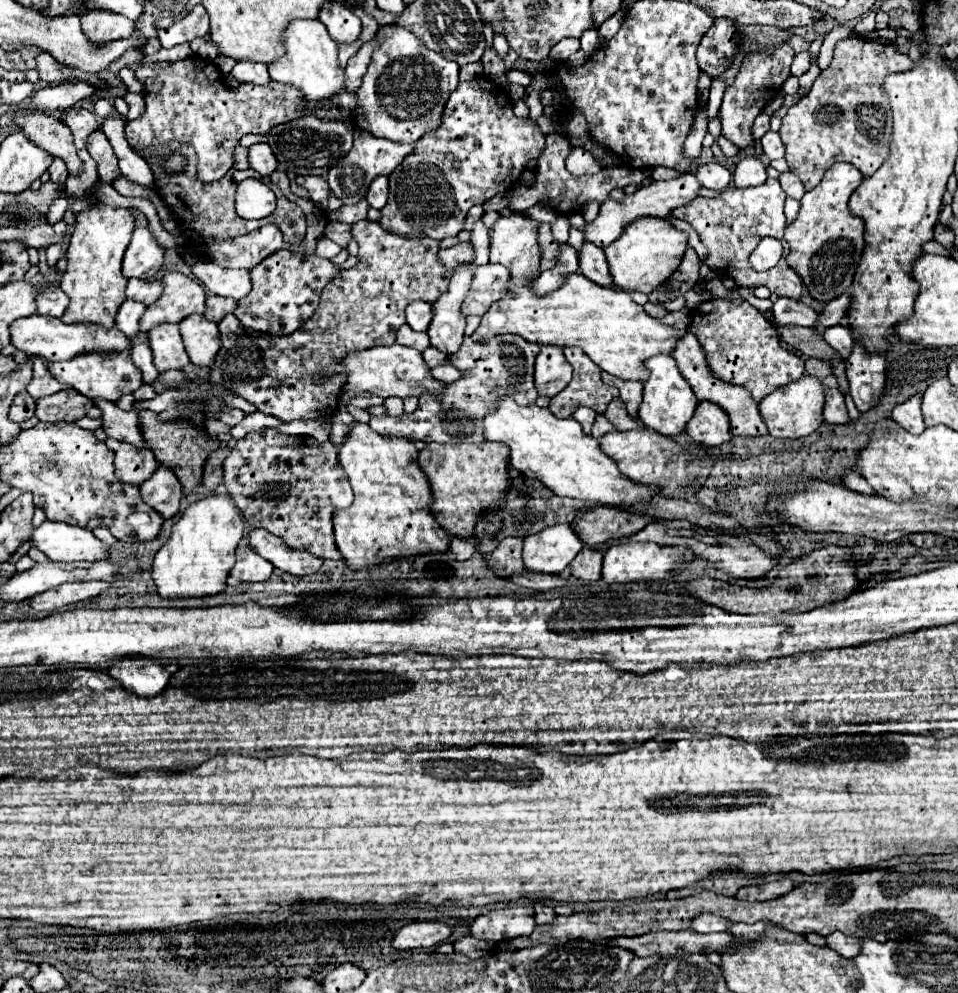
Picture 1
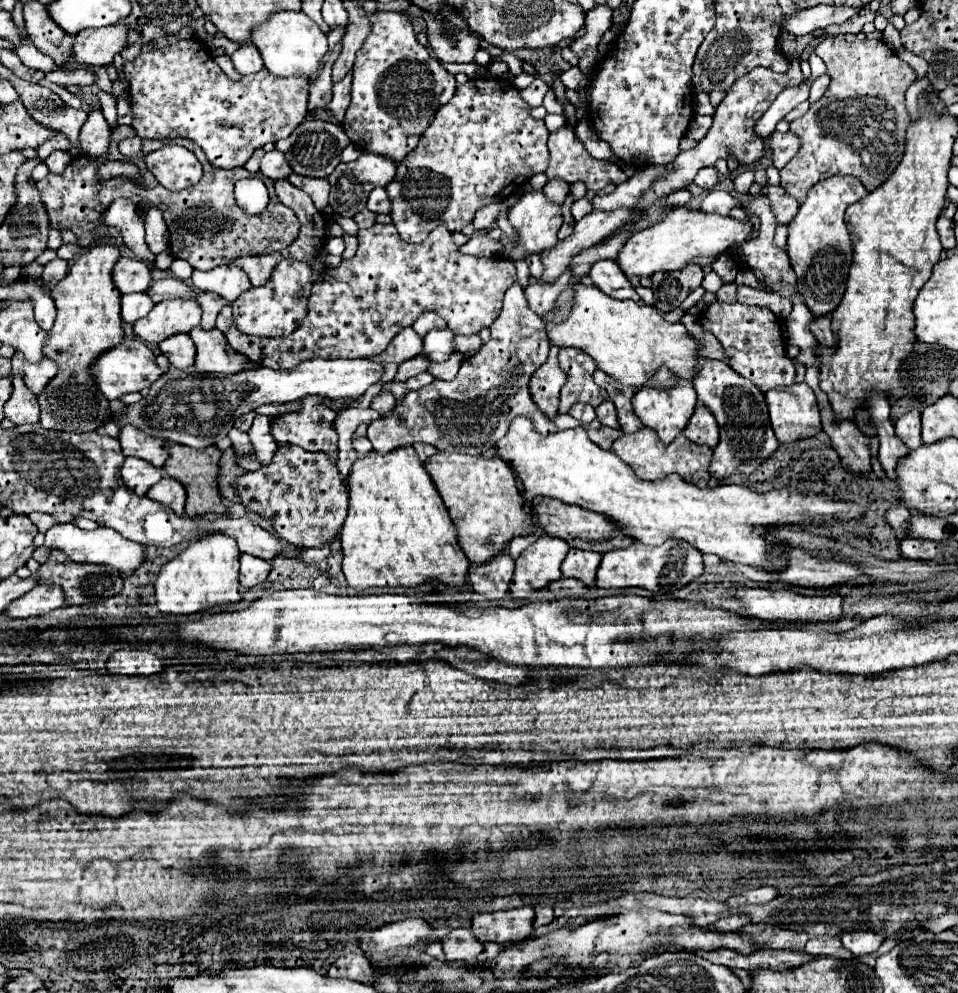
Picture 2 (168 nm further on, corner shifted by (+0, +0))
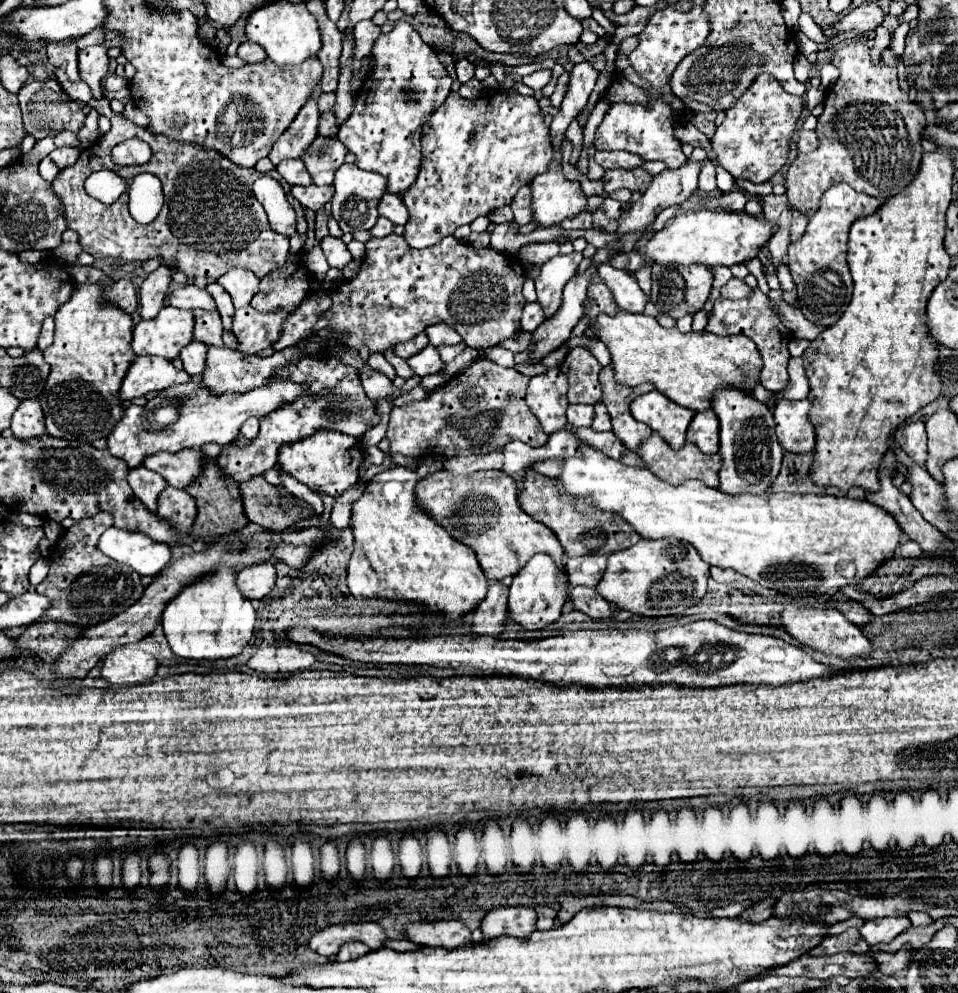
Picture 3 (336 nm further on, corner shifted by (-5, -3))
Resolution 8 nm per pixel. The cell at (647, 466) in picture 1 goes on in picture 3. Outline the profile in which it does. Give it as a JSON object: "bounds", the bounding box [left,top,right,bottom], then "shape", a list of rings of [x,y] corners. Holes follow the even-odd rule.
{"bounds":[639,434,721,488],"shape":[[[651,434],[651,438],[647,442],[643,442],[639,456],[647,462],[647,468],[661,480],[677,486],[683,484],[685,480],[701,480],[711,488],[719,486],[719,476],[717,472],[721,470],[721,456],[719,454],[703,454],[699,452],[699,448],[695,444],[685,444],[681,450],[673,450],[661,436]]]}

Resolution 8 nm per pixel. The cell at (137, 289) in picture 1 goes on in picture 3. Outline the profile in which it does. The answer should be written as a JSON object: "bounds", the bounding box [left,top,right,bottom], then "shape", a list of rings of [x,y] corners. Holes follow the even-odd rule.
{"bounds":[169,284,215,310],"shape":[[[185,284],[177,290],[173,290],[169,294],[169,304],[183,308],[183,310],[195,310],[195,308],[215,310],[215,304],[213,304],[209,292],[205,288],[197,288],[195,284]]]}

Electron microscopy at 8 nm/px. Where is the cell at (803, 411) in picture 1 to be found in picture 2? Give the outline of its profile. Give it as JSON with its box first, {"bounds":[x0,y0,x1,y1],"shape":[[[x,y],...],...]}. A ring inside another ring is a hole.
{"bounds":[766,383,822,443],"shape":[[[808,383],[790,385],[788,391],[766,393],[772,429],[780,443],[814,437],[822,431],[816,395]]]}

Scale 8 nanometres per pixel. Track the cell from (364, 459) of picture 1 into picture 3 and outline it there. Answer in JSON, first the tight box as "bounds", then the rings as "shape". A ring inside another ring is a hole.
{"bounds":[347,466,487,618],"shape":[[[395,466],[373,478],[367,484],[363,496],[353,504],[351,524],[355,536],[355,550],[347,568],[347,586],[353,598],[383,598],[401,602],[419,602],[427,606],[431,614],[443,614],[445,618],[459,618],[477,608],[477,604],[487,596],[487,578],[481,572],[481,564],[473,550],[465,544],[453,540],[441,526],[435,524],[415,502],[413,488],[417,484],[417,474],[409,468]]]}

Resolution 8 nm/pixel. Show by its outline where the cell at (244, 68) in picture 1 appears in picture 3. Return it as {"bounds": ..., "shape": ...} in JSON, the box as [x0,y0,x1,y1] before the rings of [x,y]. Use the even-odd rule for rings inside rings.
{"bounds":[237,40,267,64],"shape":[[[247,40],[247,42],[243,42],[243,44],[239,46],[237,56],[243,58],[245,62],[249,62],[249,64],[257,64],[257,62],[263,62],[267,54],[265,54],[265,50],[263,50],[259,44]]]}

